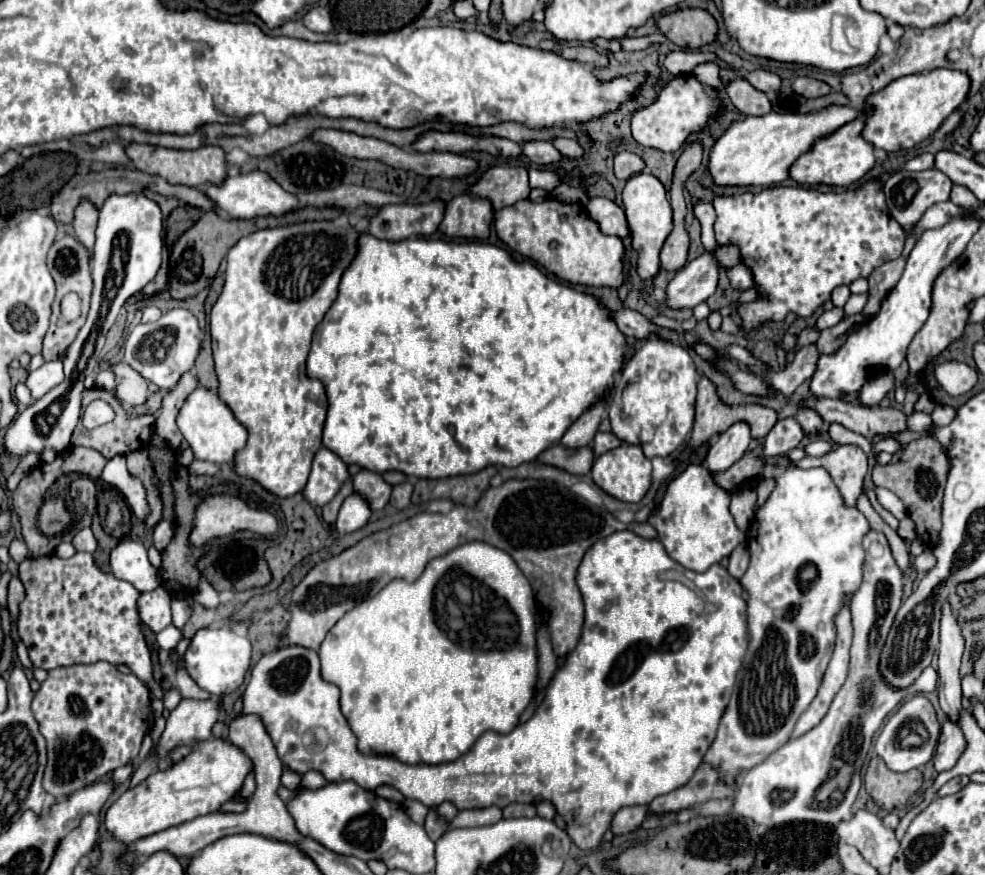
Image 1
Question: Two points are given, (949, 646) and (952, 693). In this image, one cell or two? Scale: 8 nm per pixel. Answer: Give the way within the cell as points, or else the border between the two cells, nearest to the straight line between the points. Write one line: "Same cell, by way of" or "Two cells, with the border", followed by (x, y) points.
Same cell, by way of (948, 670)

